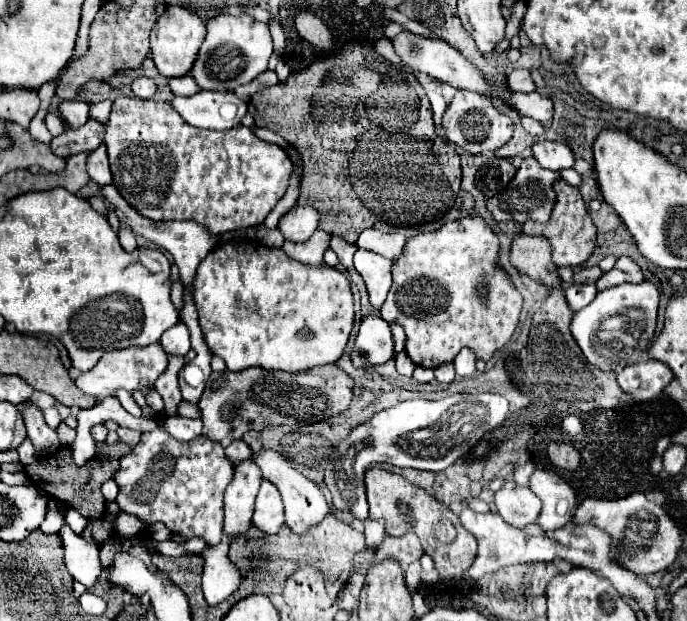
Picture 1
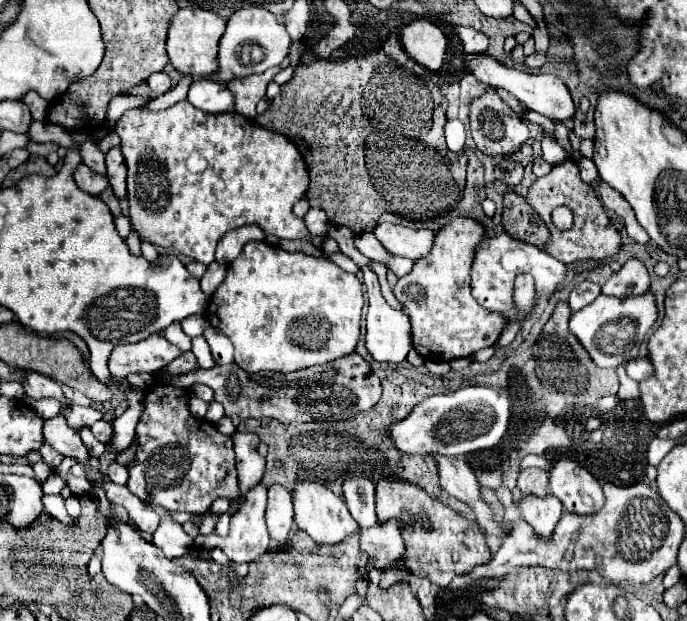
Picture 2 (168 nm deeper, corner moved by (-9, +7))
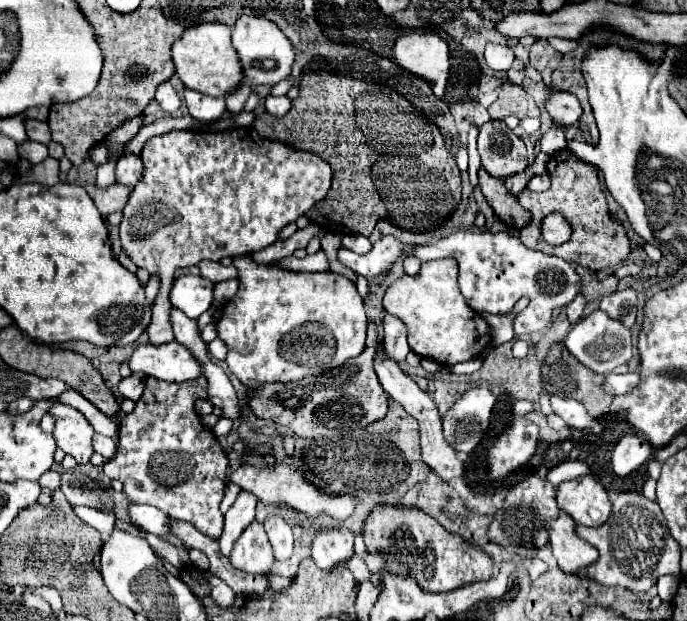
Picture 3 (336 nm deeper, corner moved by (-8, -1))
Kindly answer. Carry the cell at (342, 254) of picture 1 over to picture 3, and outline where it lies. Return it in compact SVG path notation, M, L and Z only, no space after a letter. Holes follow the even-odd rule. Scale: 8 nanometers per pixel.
M388 312L382 314L382 326L384 326L384 338L382 338L382 352L388 360L396 360L398 364L404 362L406 354L410 352L406 342L406 326L396 316L390 316Z

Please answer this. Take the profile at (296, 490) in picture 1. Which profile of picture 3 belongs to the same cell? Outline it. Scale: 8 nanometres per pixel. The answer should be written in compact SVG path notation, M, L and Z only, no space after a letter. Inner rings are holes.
M346 526L324 528L314 534L312 558L318 568L330 570L340 560L354 556L354 532Z

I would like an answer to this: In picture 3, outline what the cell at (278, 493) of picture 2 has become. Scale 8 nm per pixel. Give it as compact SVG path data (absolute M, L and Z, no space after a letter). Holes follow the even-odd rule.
M268 516L264 520L264 528L274 548L274 558L288 560L292 555L292 542L294 542L292 528L280 516Z

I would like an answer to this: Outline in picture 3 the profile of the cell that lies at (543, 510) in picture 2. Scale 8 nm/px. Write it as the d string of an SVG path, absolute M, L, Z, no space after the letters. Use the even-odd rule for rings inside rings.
M564 512L556 520L546 520L548 540L558 566L566 574L580 574L588 564L596 562L598 550L574 534L574 520Z

